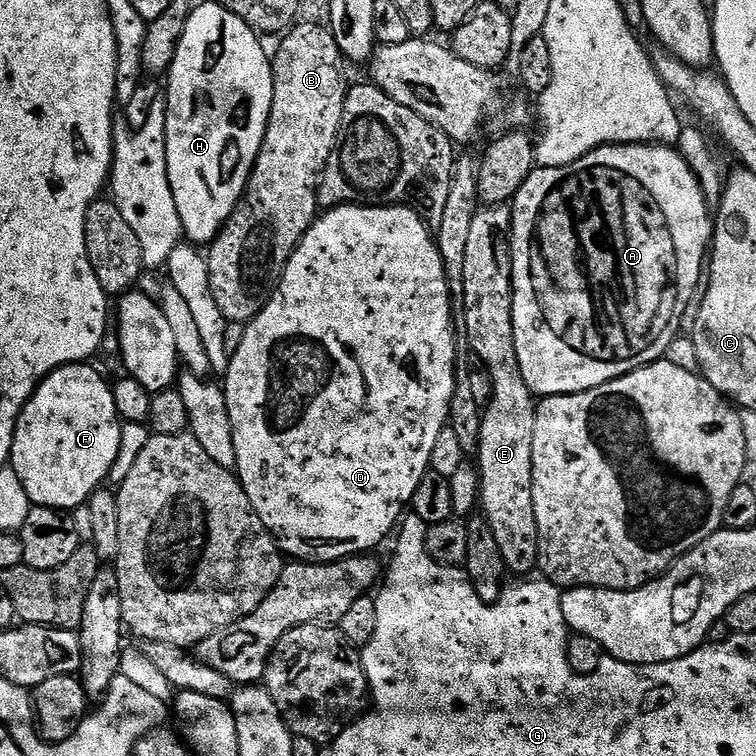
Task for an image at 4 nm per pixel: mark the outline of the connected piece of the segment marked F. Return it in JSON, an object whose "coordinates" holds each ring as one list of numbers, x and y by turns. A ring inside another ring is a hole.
{"coordinates":[[91,363,67,364,61,368,55,368,47,378,37,386,32,397,26,402,26,406,20,411,20,416,16,420,16,429,12,439,12,455,10,466,14,474,18,474,18,479,22,481,22,490,26,490,29,500,38,508,55,508,57,510,73,510,87,505,89,498,94,495,97,489,108,480,110,470,114,466,114,458,118,456,118,442,120,441,120,426,122,419,116,412,114,396,112,394,111,383,103,380,98,373,92,369]]}

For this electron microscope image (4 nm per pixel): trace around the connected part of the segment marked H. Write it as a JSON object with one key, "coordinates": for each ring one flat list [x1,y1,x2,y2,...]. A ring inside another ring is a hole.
{"coordinates":[[219,2,200,4,197,8,195,5,188,13,186,30,182,30,182,38,176,44,174,62,166,73,166,81,168,80,168,109,163,109,162,114,166,118,166,126,164,127,166,130,166,166,170,178,170,190,174,194,174,206,178,206,178,218,180,219,183,235,196,246,211,244,216,239,216,235,219,234,220,228,232,216,232,212,236,209,236,203,240,201,240,196,244,192,244,187,248,185,248,179,264,141,266,126,272,109,272,62,269,53,264,53,260,40,261,37,252,31,250,25,242,22,242,18,238,18,230,10,223,8]]}

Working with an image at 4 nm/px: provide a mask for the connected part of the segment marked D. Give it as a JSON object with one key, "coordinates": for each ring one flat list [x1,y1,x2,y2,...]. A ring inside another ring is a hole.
{"coordinates":[[341,204,337,207,327,209,323,214,317,215,312,224,306,230,306,234,298,242,294,254,286,262,284,272,280,275,280,280,276,283,275,290,272,291,272,297,268,299,264,309,253,318,247,321,244,333,242,334,242,346,228,362,228,371,223,373,222,389,225,394,226,406,229,407,230,423,233,426,233,444,234,458,236,459,236,479,246,490,246,498,250,498,250,506,254,506,254,514,266,526,266,530,276,539,276,545,285,557,291,558,296,562,315,562,317,564,328,564,332,560,344,560,348,556,359,556,361,554,371,553,372,548,376,548,384,539,393,535,394,529,401,523,406,509,411,505,414,498,414,490,418,490,418,482,430,471,432,463,430,462,430,450,434,450,434,442,438,439,438,434,449,427,448,415,450,414,450,402,454,386,456,385,456,332,452,329,452,319,454,313,452,310,452,291,448,288,448,279,442,266,442,258,438,254,433,233,430,231,424,219,412,208,405,208,398,204,386,204,383,206,365,206,363,204]]}

